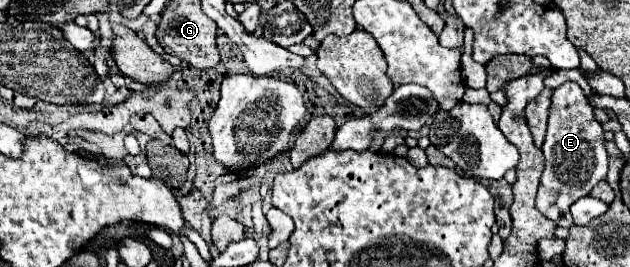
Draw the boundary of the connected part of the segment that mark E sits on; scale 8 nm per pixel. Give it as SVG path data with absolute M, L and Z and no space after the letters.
M573 81L563 83L551 95L549 107L549 127L543 141L545 171L541 175L541 185L537 193L537 209L555 221L559 227L573 227L573 217L569 207L589 195L589 191L607 177L609 157L605 151L603 127L593 115L593 107L585 97L583 89Z

